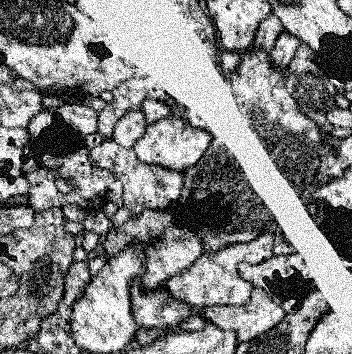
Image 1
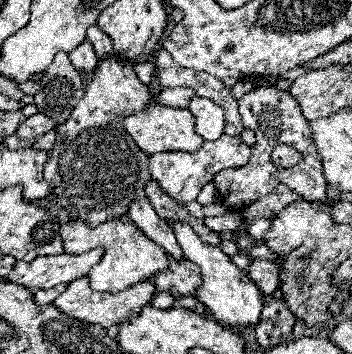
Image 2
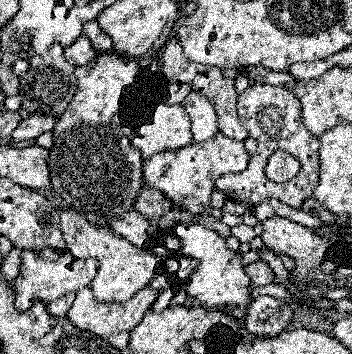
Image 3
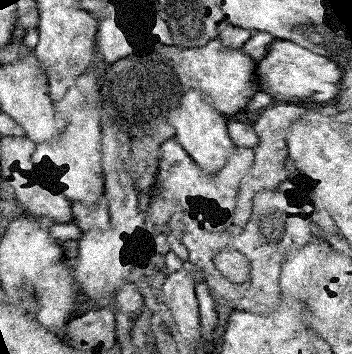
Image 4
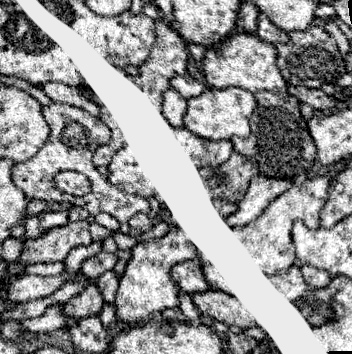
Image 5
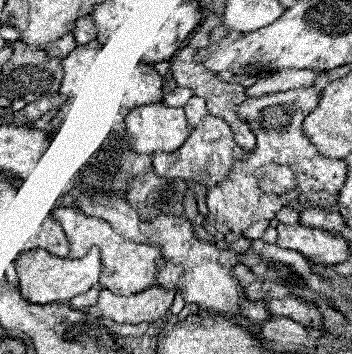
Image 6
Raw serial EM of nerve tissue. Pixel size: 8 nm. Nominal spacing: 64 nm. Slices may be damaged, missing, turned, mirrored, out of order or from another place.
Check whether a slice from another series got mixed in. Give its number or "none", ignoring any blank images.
none

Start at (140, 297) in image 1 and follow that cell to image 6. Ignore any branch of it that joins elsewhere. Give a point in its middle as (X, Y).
(165, 272)

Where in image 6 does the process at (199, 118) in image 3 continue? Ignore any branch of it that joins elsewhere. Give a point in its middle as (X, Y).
(195, 110)

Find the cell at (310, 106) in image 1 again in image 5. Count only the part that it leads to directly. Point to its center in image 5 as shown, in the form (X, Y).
(311, 59)

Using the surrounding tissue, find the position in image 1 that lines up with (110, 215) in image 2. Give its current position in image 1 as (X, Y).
(231, 236)

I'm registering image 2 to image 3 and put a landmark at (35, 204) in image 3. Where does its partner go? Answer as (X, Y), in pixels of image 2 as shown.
(31, 221)

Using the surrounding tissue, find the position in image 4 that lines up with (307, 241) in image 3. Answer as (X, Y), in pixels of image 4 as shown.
(188, 323)

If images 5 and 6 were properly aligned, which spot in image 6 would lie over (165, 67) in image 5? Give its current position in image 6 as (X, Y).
(196, 79)

